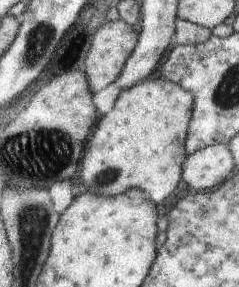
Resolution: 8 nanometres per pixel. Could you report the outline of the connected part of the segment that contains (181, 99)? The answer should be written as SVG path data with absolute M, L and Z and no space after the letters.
M159 77L154 79L148 79L143 83L137 84L124 92L121 92L116 99L112 110L109 110L96 124L96 130L94 132L90 132L92 138L90 138L90 142L84 146L84 158L82 158L82 164L80 164L80 174L82 174L82 182L86 184L88 190L93 192L94 194L100 196L116 196L126 192L128 189L140 189L143 190L148 198L158 206L178 188L178 184L182 183L181 174L184 159L187 157L185 151L185 138L187 135L187 130L189 129L189 124L191 121L191 114L193 109L193 94L189 93L188 90L182 88L178 83L174 81L166 80L165 78Z

